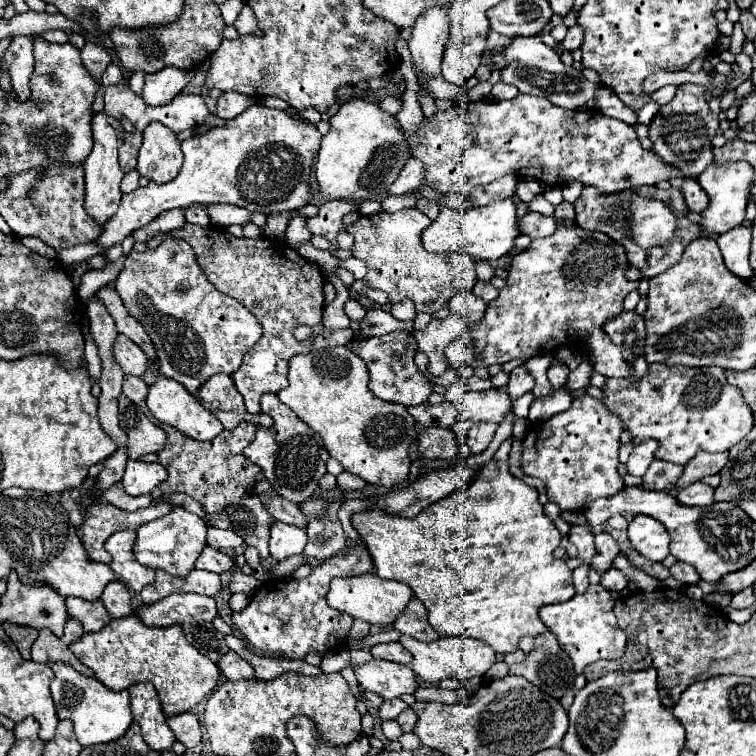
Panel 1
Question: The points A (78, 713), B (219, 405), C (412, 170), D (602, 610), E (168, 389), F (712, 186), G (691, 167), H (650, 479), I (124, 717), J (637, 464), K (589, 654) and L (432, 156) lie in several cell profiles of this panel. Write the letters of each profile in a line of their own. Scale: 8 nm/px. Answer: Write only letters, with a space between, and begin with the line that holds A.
A I
B
C
D K
E
F
G
H
J
L

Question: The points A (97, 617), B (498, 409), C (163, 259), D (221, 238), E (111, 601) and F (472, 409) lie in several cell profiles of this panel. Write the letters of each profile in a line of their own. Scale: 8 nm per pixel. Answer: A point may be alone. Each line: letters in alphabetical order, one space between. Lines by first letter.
A
B F
C
D
E

